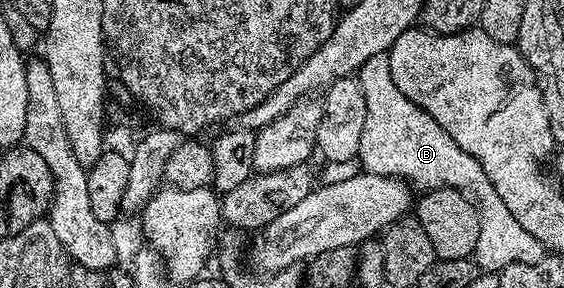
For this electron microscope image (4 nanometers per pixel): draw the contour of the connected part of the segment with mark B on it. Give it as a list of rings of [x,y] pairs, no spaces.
[[[388,53],[371,56],[355,77],[363,88],[363,100],[367,104],[367,121],[363,123],[363,136],[359,140],[357,153],[364,173],[399,178],[413,188],[425,186],[421,188],[458,190],[465,198],[470,198],[481,221],[479,240],[472,257],[482,271],[499,272],[511,264],[539,264],[539,260],[547,257],[545,245],[535,240],[535,236],[531,236],[531,232],[515,220],[511,208],[503,204],[479,160],[475,160],[471,152],[463,152],[463,148],[447,136],[431,115],[395,88]]]

